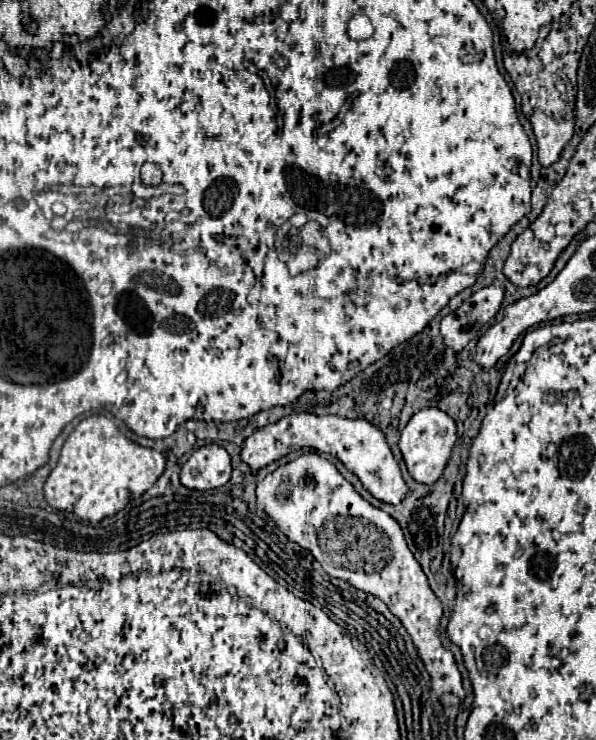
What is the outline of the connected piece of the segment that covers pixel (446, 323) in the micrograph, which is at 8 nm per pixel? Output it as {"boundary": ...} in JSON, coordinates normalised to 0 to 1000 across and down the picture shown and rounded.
{"boundary":[[[814,386],[780,405],[763,422],[750,424],[740,435],[740,451],[753,470],[777,473],[794,459],[810,438],[831,430],[844,408],[841,386]]]}

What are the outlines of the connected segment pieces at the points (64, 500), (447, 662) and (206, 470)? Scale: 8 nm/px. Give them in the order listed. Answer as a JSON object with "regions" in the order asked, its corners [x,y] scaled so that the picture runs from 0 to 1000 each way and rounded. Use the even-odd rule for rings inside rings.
{"regions":[[[[156,559],[149,565],[139,565],[126,576],[126,581],[109,592],[96,630],[86,635],[82,646],[76,649],[72,665],[76,665],[76,676],[82,684],[89,684],[96,689],[122,692],[133,700],[159,708],[159,705],[206,689],[220,673],[230,673],[243,662],[250,662],[263,651],[263,646],[273,641],[273,635],[277,635],[277,616],[270,611],[233,603],[230,597],[200,586],[200,578],[183,565],[176,565],[173,559]]],[[[512,611],[448,641],[431,654],[431,684],[458,700],[485,730],[518,743],[552,778],[572,781],[649,816],[656,830],[663,830],[686,854],[723,914],[723,930],[743,951],[750,976],[763,978],[780,932],[773,927],[763,889],[740,873],[733,857],[743,819],[720,795],[716,778],[703,759],[696,759],[663,700],[619,681],[589,651],[572,643],[572,638],[532,611]],[[757,943],[767,943],[767,951],[757,951]]],[[[364,600],[337,603],[304,632],[304,654],[327,662],[354,662],[374,657],[388,646],[388,619]]]]}

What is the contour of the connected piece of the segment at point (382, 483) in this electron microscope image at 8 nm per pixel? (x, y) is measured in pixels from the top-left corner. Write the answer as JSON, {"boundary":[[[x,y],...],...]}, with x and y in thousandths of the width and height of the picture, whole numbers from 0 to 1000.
{"boundary":[[[518,557],[475,562],[461,573],[431,578],[421,589],[411,592],[404,603],[404,622],[418,627],[421,635],[435,635],[455,627],[458,622],[468,622],[488,614],[492,608],[505,608],[505,605],[525,605],[532,611],[559,614],[562,619],[569,619],[592,641],[602,643],[609,657],[639,678],[669,681],[683,668],[683,654],[673,643],[673,632],[663,624],[643,584],[609,565],[586,568],[576,562],[555,562],[555,559],[532,562]]]}

